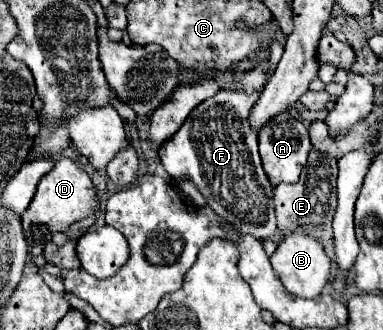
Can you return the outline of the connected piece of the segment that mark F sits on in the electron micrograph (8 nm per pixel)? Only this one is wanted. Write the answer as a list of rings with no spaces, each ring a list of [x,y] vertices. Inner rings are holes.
[[[220,90],[190,112],[176,136],[160,144],[158,156],[164,170],[174,180],[192,180],[204,194],[208,206],[242,234],[272,238],[276,232],[272,184],[268,182],[258,156],[258,134],[248,122],[258,96],[260,92],[246,94],[240,90]]]

